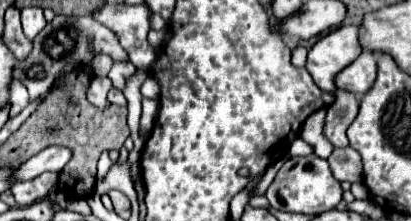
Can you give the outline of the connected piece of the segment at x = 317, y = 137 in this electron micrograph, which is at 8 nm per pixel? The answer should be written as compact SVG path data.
M319 110L319 112L311 114L311 116L305 120L305 124L303 124L301 132L299 132L299 138L303 138L303 140L313 148L313 152L315 152L317 156L329 158L335 148L333 148L331 142L327 142L327 138L323 136L323 120L325 120L325 110Z

